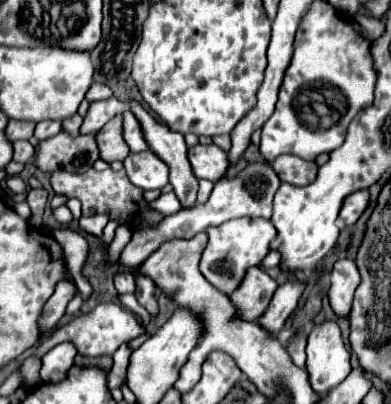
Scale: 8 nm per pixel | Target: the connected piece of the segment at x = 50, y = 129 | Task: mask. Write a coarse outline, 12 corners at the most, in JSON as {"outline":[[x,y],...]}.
{"outline":[[38,122],[34,136],[46,140],[62,130],[60,122]]}

